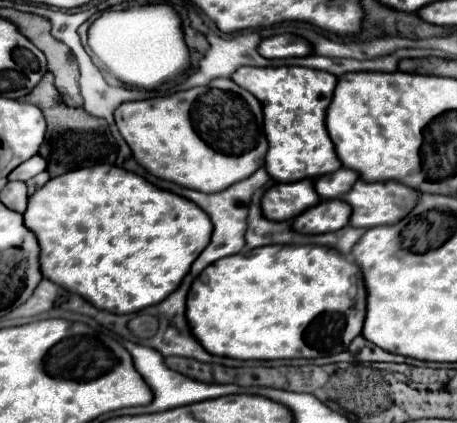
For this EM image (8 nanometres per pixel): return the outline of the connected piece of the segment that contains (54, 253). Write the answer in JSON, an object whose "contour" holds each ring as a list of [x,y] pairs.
{"contour":[[[113,164],[77,168],[51,178],[43,188],[29,196],[23,218],[25,226],[33,230],[39,240],[43,276],[61,288],[83,296],[95,304],[95,308],[113,314],[133,314],[163,302],[163,298],[177,290],[213,232],[211,220],[195,202],[161,190],[145,178]]]}

